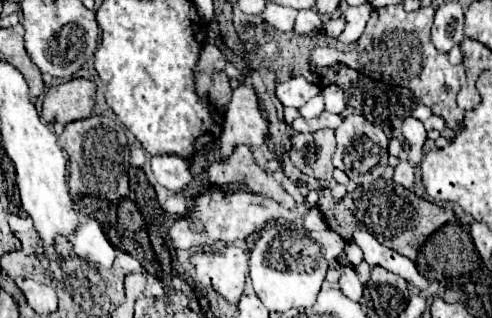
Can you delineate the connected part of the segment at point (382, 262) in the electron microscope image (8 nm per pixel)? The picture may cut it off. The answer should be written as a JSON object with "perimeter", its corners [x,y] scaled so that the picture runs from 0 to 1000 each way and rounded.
{"perimeter":[[[724,714],[715,758],[740,789],[740,821],[752,840],[772,833],[772,840],[780,840],[780,846],[789,846],[789,852],[821,871],[833,896],[846,896],[846,903],[870,896],[870,884],[850,858],[846,833],[829,808],[821,808],[821,802],[813,802],[813,796],[805,796],[805,789],[772,770],[744,720]]]}

